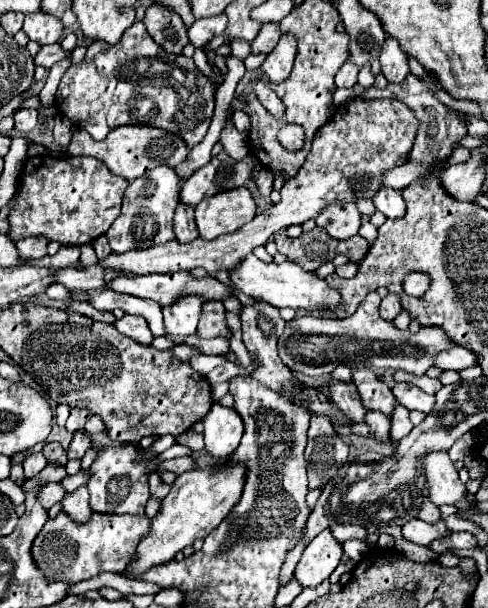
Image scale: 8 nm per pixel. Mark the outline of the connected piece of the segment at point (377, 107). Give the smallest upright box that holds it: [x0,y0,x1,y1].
[98,99,418,277]

